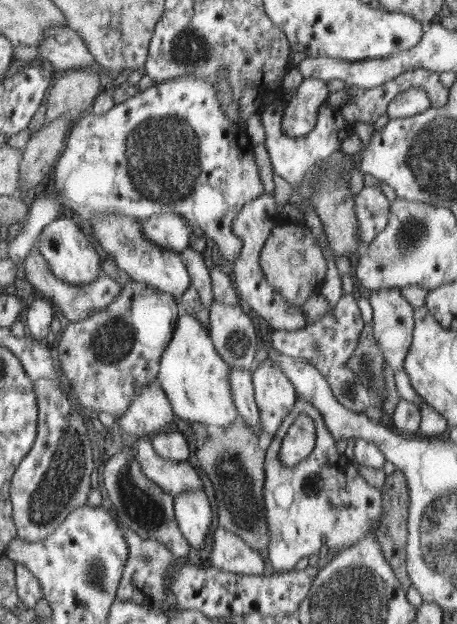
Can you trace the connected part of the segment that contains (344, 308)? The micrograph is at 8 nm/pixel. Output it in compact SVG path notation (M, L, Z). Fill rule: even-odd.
M354 294L345 295L339 299L332 312L325 313L319 320L307 325L299 330L285 330L285 329L271 329L272 346L277 349L281 354L291 358L304 358L307 362L311 363L320 374L324 376L326 381L332 388L333 395L336 400L348 410L356 412L357 414L365 415L364 411L369 407L380 408L387 396L385 393L375 393L374 390L369 389L365 384L360 384L355 381L354 375L348 368L349 359L359 343L361 331L364 329L365 323L361 317L359 307L357 307L357 297Z

